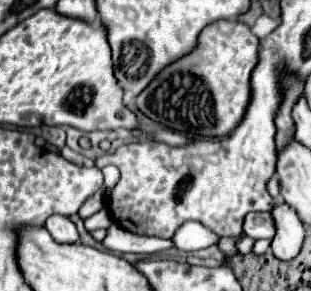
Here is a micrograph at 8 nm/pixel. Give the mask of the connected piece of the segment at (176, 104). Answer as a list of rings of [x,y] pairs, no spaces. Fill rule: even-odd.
[[[216,21],[200,33],[196,53],[168,65],[138,95],[138,109],[170,129],[190,137],[228,137],[250,105],[250,75],[258,65],[260,39],[240,21]]]

